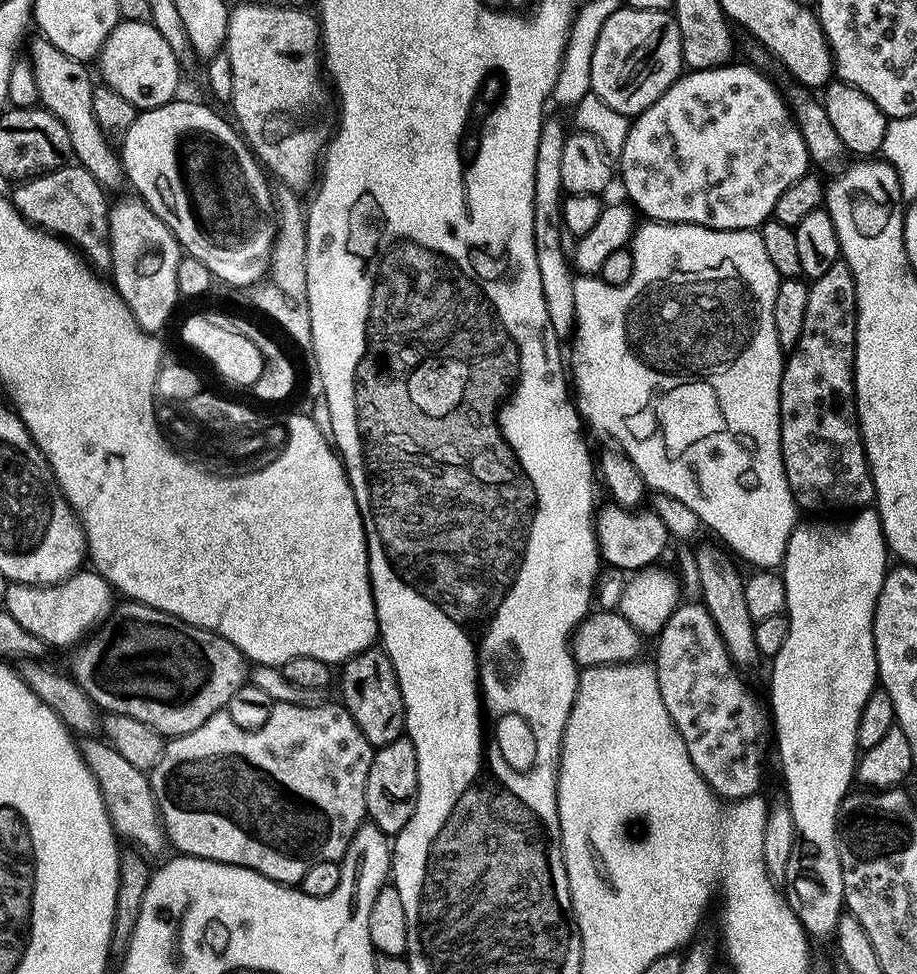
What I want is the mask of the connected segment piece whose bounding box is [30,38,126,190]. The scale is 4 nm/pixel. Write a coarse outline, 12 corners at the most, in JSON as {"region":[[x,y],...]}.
{"region":[[43,38],[30,63],[40,104],[65,124],[75,163],[105,190],[126,177],[94,114],[83,60]]}

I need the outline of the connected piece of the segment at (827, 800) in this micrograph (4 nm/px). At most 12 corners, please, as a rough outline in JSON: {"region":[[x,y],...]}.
{"region":[[875,510],[792,529],[774,748],[784,884],[831,937],[838,817],[878,687],[890,549]]}

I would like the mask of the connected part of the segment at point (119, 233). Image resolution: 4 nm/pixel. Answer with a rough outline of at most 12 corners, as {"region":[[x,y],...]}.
{"region":[[135,194],[109,207],[111,283],[160,334],[181,246]]}

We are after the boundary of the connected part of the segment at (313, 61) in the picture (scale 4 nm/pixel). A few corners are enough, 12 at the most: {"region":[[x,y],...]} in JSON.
{"region":[[228,14],[230,107],[297,194],[334,131],[317,17]]}

